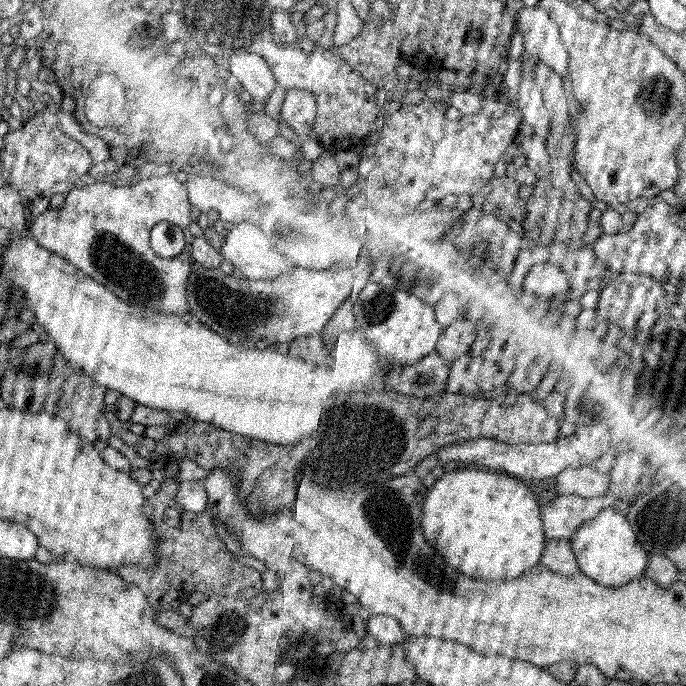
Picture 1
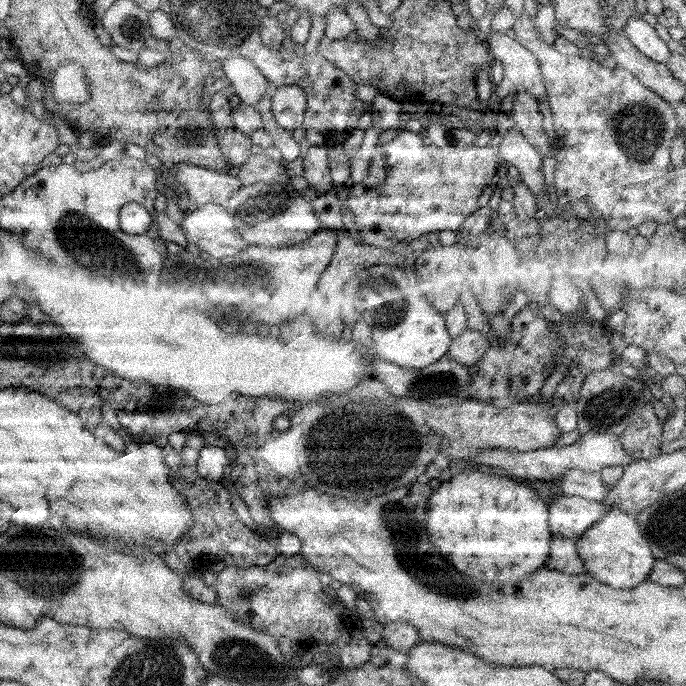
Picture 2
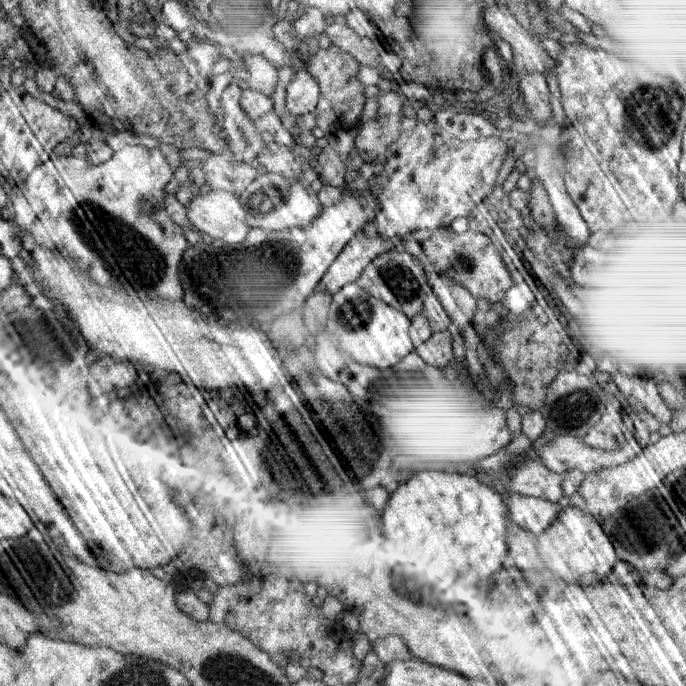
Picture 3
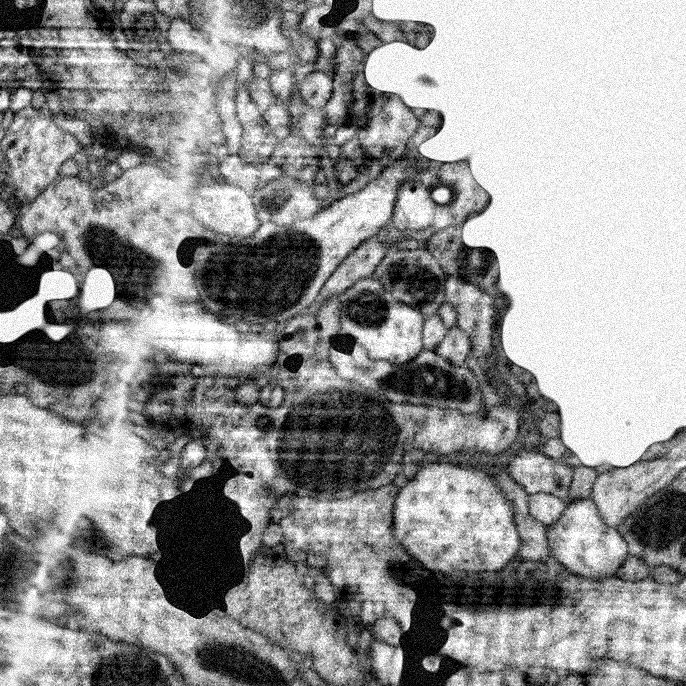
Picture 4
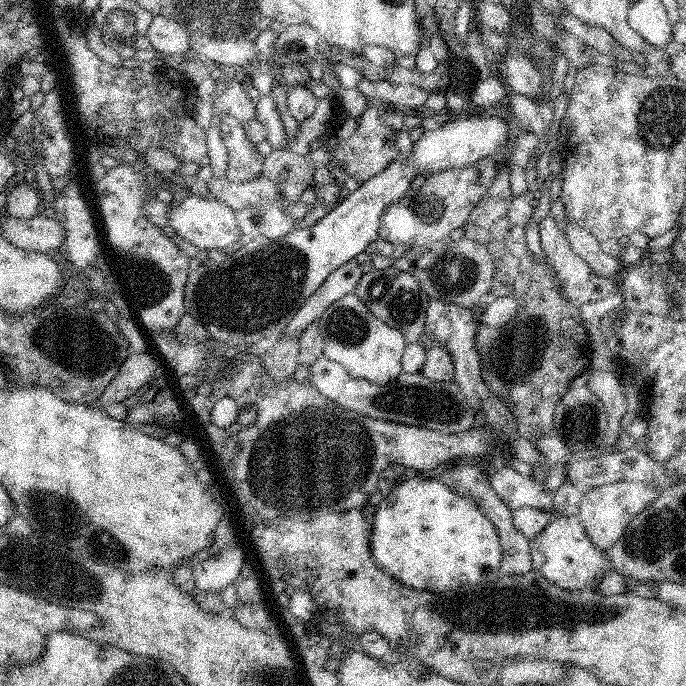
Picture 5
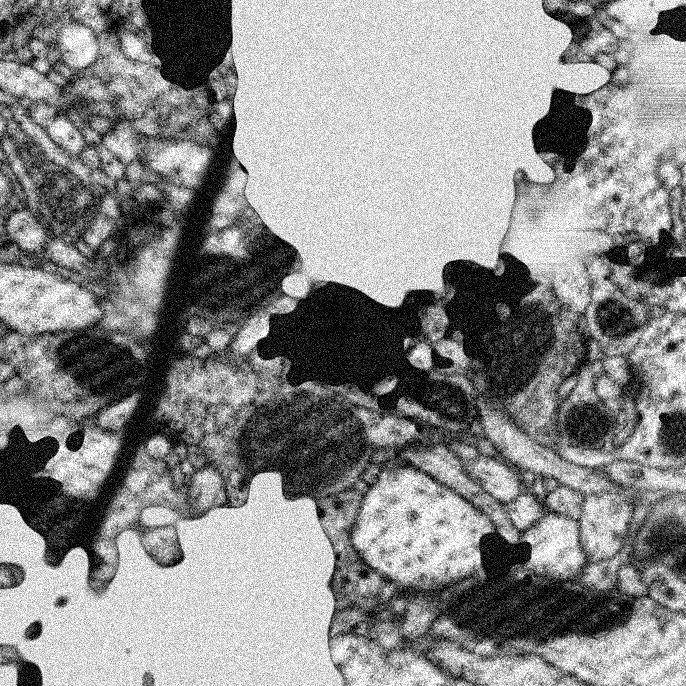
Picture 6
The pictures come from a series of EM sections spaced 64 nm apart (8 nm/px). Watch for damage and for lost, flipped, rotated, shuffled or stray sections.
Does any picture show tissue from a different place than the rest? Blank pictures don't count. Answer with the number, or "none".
none

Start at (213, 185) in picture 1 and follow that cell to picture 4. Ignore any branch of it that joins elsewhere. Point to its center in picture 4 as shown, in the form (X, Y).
(250, 178)

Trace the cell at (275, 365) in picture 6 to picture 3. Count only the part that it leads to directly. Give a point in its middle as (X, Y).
(289, 330)

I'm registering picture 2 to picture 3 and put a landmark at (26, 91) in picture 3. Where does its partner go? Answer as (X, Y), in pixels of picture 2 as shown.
(13, 104)

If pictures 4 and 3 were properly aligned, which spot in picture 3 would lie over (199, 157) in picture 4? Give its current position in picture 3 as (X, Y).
(189, 163)

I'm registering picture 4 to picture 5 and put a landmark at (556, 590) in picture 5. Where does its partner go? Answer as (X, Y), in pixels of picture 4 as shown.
(568, 576)

